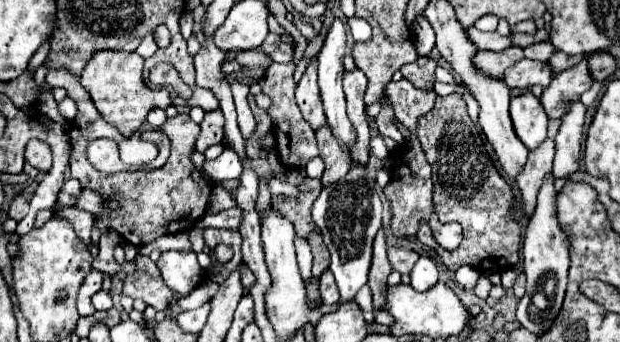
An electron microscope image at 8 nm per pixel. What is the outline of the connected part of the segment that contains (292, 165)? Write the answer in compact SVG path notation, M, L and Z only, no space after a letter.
M270 64L266 70L266 78L262 80L262 92L272 100L272 106L268 108L268 114L272 118L272 132L276 136L276 150L280 154L280 162L288 170L302 170L304 162L308 158L318 156L318 144L312 126L302 118L300 108L294 100L294 90L296 82L292 80L294 76L294 64Z

